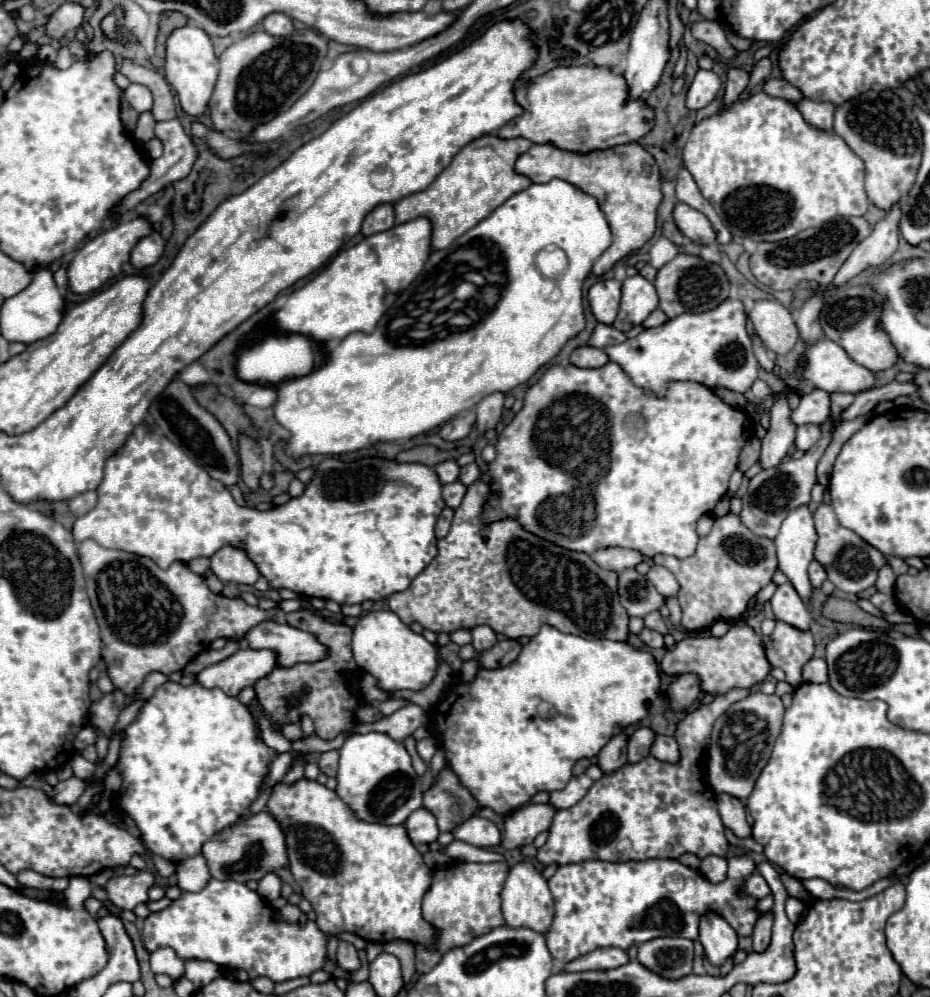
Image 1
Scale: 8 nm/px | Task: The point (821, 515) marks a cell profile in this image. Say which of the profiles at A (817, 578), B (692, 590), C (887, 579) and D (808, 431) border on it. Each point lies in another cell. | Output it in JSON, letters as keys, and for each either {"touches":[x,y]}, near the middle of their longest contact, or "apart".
{"A":{"touches":[822,567]},"B":"apart","C":{"touches":[879,572]},"D":"apart"}

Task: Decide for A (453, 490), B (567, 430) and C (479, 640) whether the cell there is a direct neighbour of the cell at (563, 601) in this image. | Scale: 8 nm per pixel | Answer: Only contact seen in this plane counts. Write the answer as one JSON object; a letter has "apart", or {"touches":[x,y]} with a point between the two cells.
{"A":{"touches":[462,497]},"B":{"touches":[524,528]},"C":{"touches":[489,627]}}

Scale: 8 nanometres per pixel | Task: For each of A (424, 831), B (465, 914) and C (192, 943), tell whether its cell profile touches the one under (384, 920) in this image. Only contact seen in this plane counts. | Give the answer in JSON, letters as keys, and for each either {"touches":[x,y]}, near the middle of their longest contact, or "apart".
{"A":{"touches":[409,836]},"B":{"touches":[426,919]},"C":{"touches":[320,929]}}

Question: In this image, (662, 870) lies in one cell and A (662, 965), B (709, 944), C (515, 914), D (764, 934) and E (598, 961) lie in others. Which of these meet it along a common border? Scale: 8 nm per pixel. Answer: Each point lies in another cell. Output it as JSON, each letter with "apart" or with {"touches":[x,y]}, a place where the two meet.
{"A":{"touches":[666,936]},"B":{"touches":[718,916]},"C":{"touches":[553,905]},"D":{"touches":[755,924]},"E":{"touches":[594,950]}}

